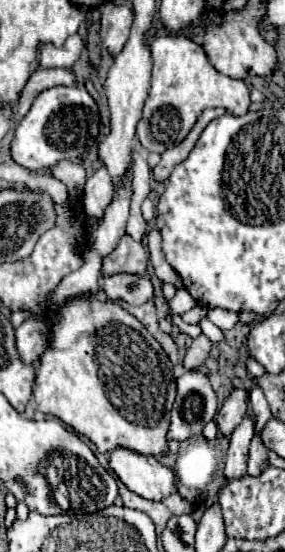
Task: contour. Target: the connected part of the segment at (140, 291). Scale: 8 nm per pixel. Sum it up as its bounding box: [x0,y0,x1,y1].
[103,274,153,306]

